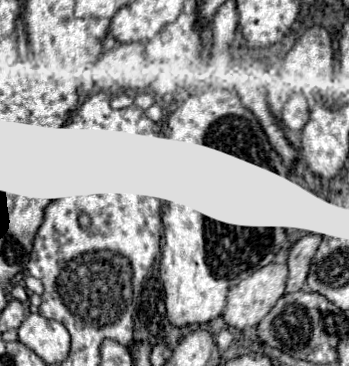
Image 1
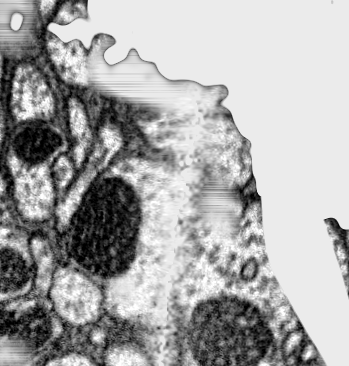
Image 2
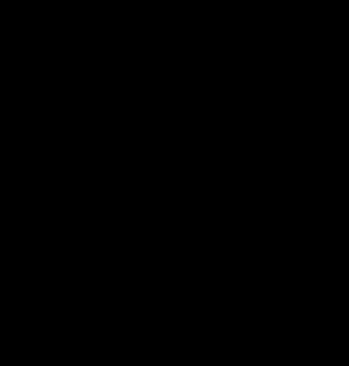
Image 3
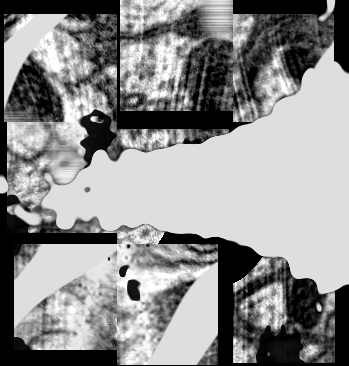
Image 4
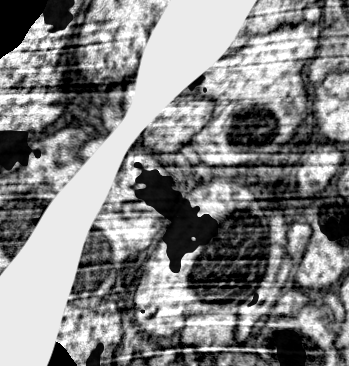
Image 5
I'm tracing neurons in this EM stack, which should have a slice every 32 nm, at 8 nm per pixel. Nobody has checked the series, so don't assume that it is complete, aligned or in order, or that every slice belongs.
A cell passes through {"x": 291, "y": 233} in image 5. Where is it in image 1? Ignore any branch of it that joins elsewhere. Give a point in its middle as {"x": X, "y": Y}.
{"x": 296, "y": 114}

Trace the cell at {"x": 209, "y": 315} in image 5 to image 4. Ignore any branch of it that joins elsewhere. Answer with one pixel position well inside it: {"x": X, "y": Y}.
{"x": 58, "y": 51}

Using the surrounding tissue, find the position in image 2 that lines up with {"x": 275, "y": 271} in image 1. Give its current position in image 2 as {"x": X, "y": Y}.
{"x": 62, "y": 274}

